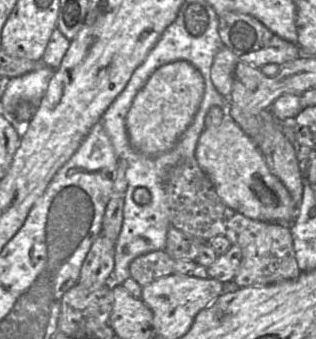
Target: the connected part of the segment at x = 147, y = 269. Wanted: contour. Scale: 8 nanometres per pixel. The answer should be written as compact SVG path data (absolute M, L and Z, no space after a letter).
M155 250L140 255L129 266L130 277L140 286L173 273L174 259L165 250Z

